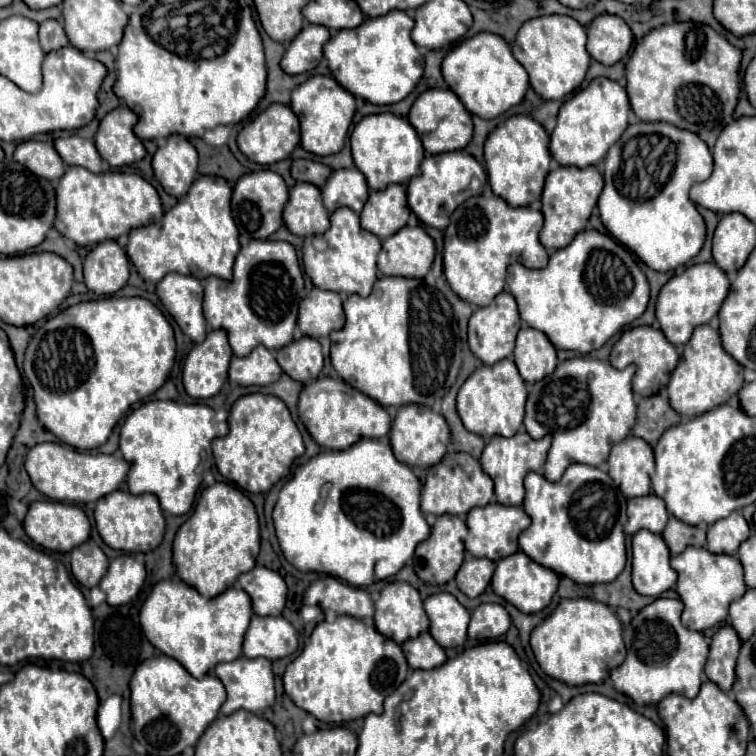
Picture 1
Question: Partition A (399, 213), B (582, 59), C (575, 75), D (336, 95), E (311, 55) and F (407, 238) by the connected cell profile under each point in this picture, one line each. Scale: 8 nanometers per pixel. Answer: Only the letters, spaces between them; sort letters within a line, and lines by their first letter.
A
B C
D
E
F

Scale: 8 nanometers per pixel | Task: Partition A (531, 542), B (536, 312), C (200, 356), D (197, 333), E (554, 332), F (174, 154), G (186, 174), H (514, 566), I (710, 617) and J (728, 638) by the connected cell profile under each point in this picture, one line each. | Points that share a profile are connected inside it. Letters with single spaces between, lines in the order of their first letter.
A
B E
C
D
F G
H
I
J

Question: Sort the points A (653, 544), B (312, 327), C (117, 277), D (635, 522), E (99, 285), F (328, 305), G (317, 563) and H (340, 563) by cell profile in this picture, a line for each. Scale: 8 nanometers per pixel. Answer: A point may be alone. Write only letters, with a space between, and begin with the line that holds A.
A
B F
C E
D
G H

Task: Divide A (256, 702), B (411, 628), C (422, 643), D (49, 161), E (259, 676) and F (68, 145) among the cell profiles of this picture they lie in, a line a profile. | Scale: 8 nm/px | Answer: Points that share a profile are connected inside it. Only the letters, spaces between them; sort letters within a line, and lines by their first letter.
A E
B
C
D
F

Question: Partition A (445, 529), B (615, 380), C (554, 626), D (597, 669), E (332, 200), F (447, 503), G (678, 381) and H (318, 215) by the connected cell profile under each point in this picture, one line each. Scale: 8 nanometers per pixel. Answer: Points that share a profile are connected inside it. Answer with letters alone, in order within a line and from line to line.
A
B
C D
E
F
G
H

